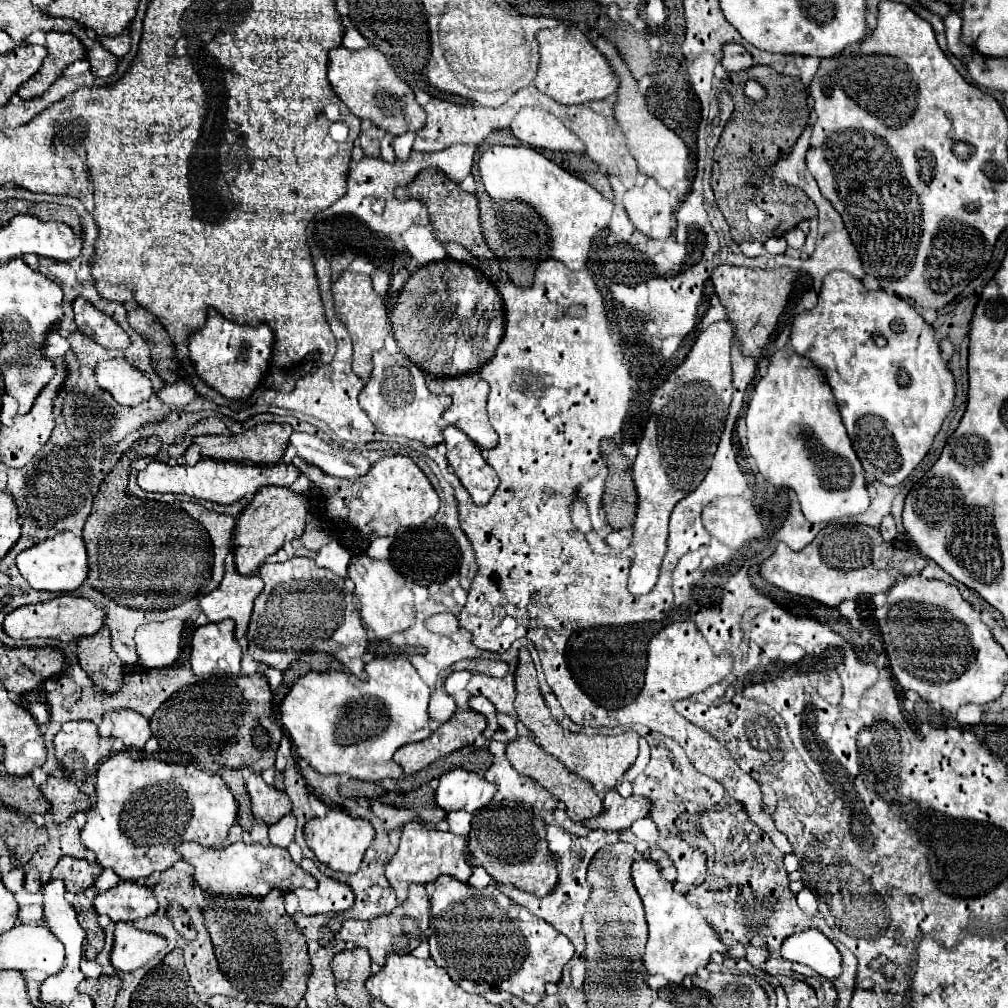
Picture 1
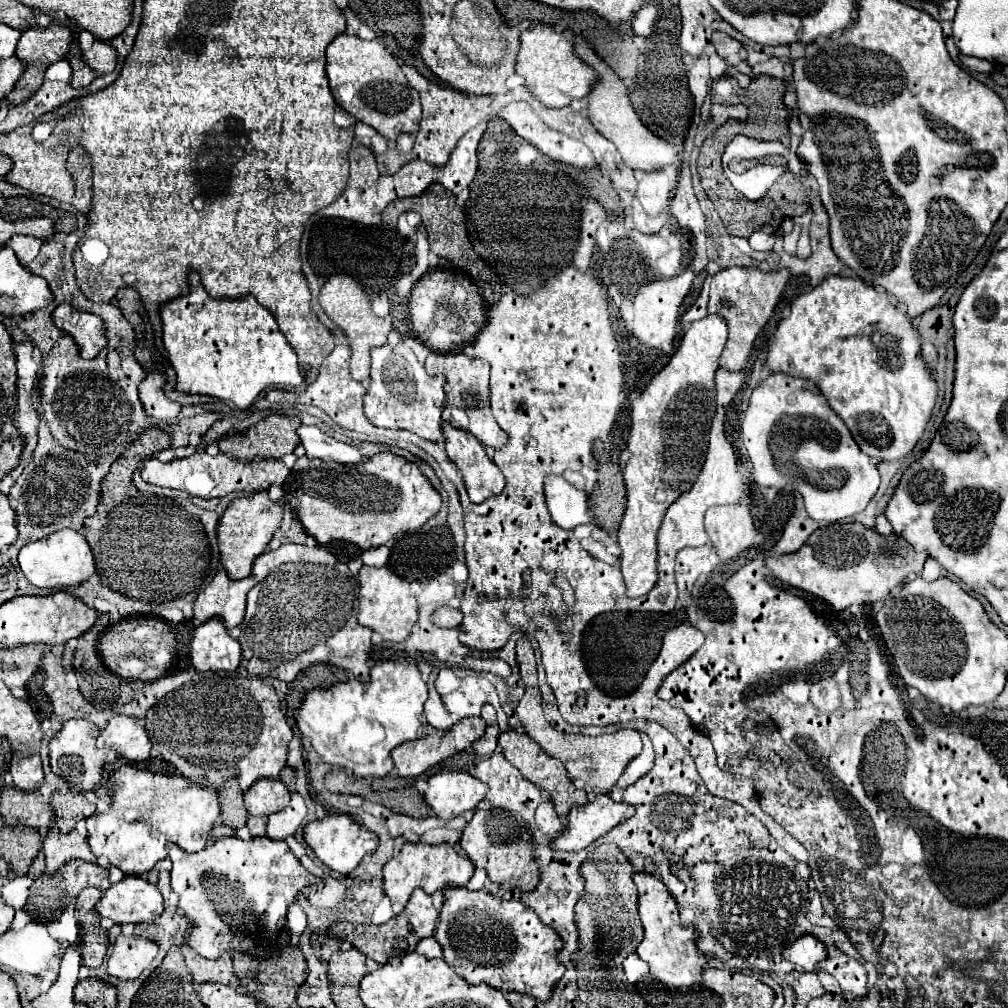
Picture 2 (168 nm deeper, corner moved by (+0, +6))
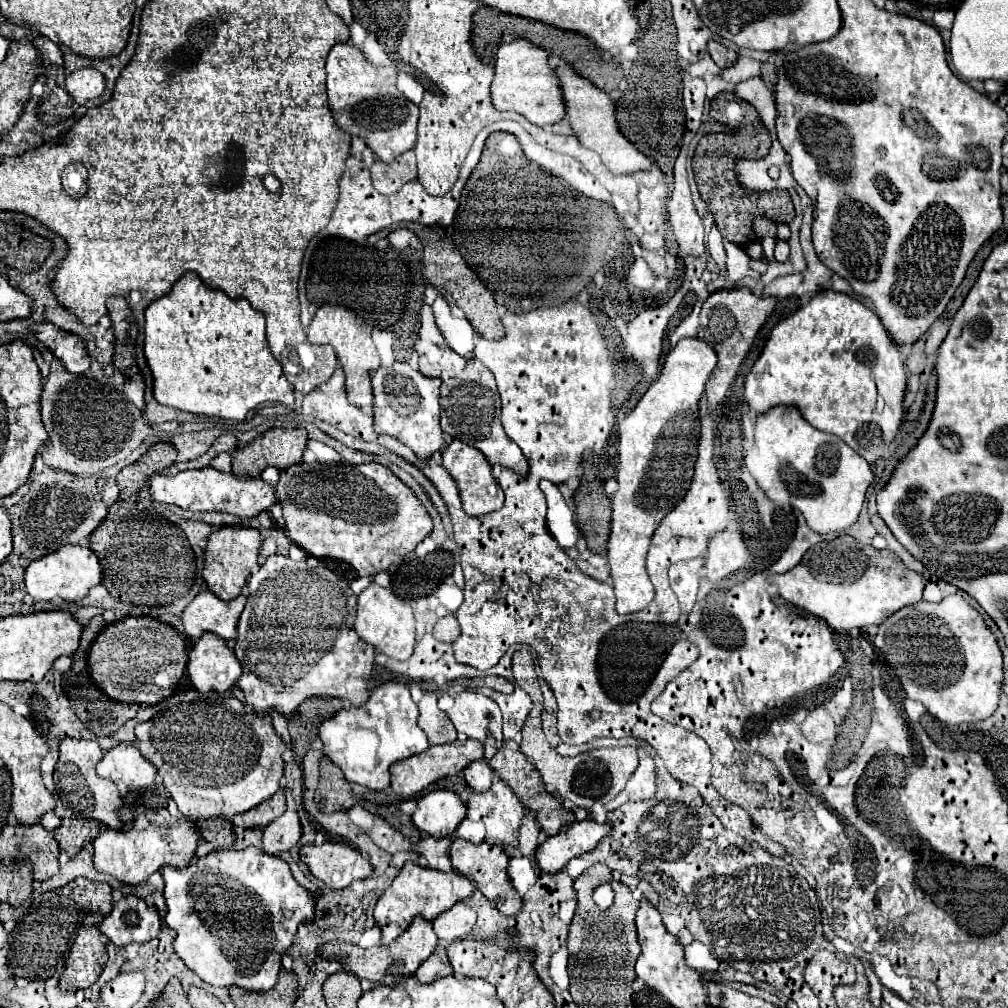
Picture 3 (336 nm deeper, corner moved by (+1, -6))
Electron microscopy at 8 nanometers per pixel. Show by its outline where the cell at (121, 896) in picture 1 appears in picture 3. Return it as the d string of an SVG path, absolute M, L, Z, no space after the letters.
M124 896L114 902L114 908L98 924L98 930L108 936L116 946L130 942L148 942L160 932L160 916L154 904L138 896Z

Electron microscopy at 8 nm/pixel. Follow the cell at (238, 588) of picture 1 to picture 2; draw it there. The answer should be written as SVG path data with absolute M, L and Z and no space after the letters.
M219 570L211 584L199 592L193 604L193 618L199 622L207 622L213 616L219 616L227 630L239 626L245 614L245 598L249 588L253 588L255 580L231 580L225 570Z

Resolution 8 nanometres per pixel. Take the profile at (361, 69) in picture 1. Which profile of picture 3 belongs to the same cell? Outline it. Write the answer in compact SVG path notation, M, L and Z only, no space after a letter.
M334 54L327 56L325 68L330 112L344 132L360 136L384 162L414 148L418 106L396 88L394 66L372 66L364 54Z

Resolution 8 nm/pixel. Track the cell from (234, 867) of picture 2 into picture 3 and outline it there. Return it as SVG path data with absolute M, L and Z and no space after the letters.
M252 846L244 850L230 848L212 850L210 854L196 858L184 870L164 866L162 876L166 882L164 898L168 904L164 922L178 934L174 940L174 952L184 964L212 986L236 984L246 990L270 990L278 980L282 954L292 946L298 924L312 920L316 900L314 894L294 880L288 862Z

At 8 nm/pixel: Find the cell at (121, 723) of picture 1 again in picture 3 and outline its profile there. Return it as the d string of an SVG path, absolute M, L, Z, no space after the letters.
M118 742L112 750L108 750L100 764L96 764L96 772L116 784L124 784L128 790L152 788L156 780L156 768L134 744L126 742Z

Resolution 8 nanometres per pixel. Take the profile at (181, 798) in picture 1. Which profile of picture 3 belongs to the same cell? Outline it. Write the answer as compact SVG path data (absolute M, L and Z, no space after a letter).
M136 804L136 814L130 830L106 830L94 838L94 868L106 872L120 880L122 884L136 886L148 880L150 874L158 872L162 866L186 868L196 858L196 848L200 842L200 828L194 820L182 814L172 816L168 808L150 810Z

